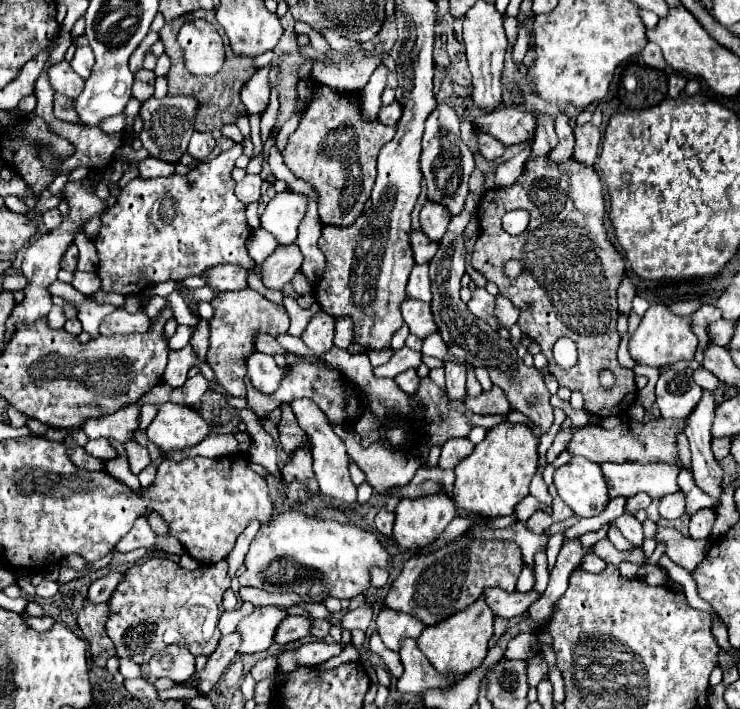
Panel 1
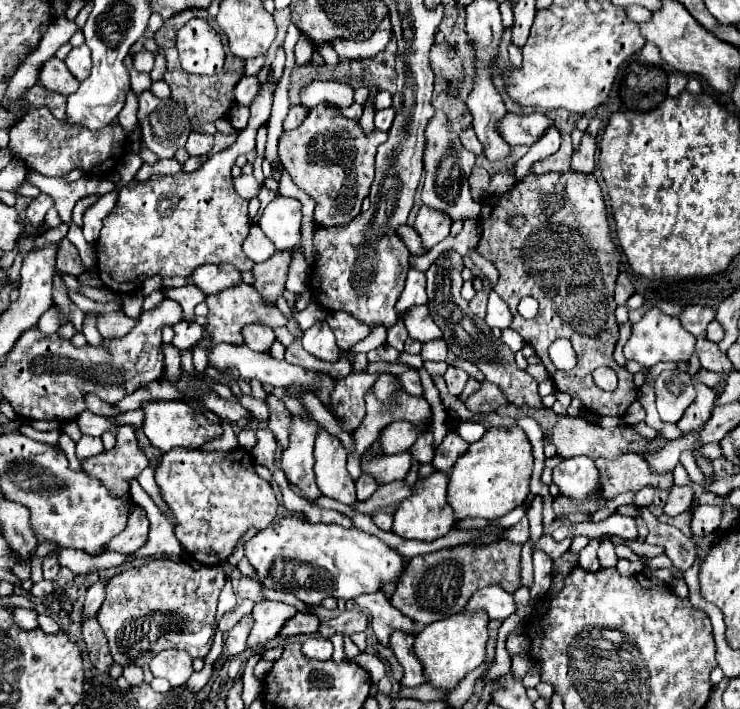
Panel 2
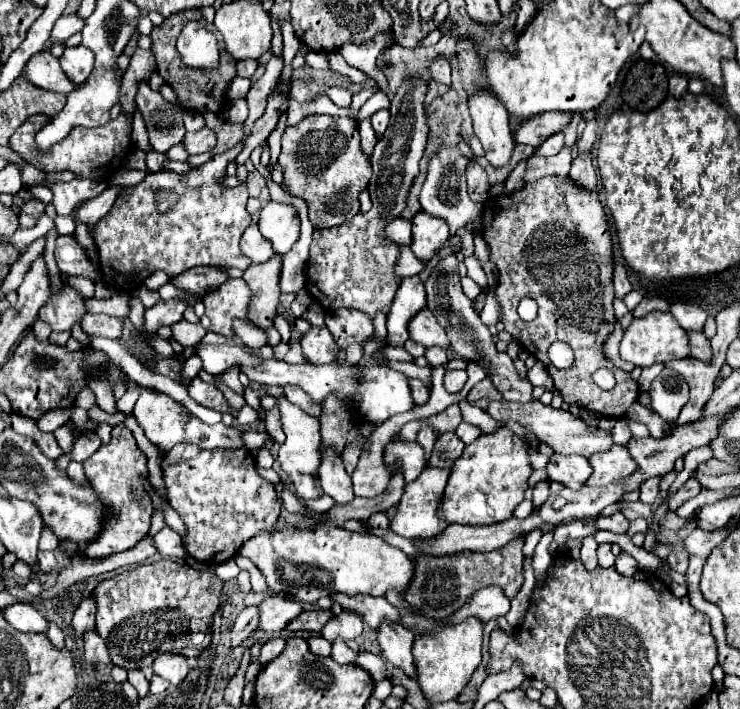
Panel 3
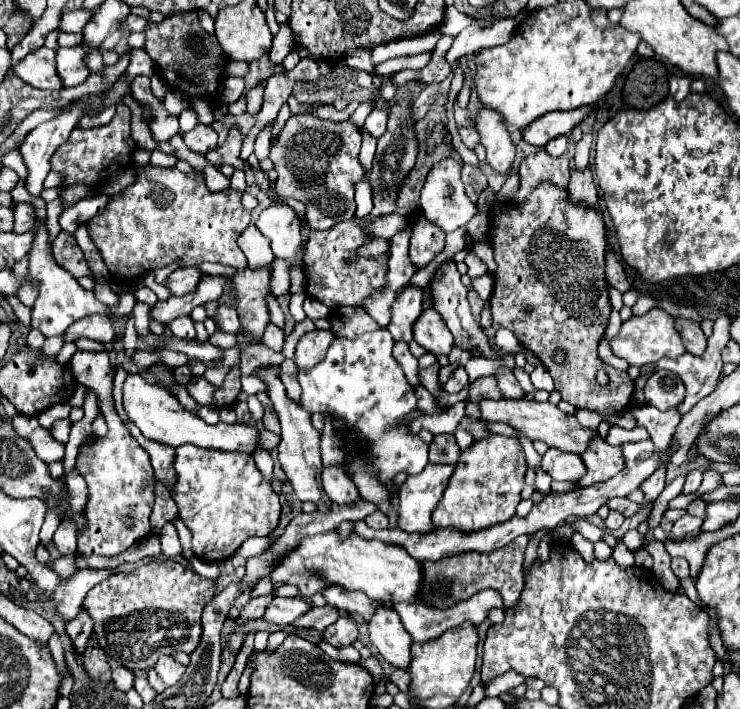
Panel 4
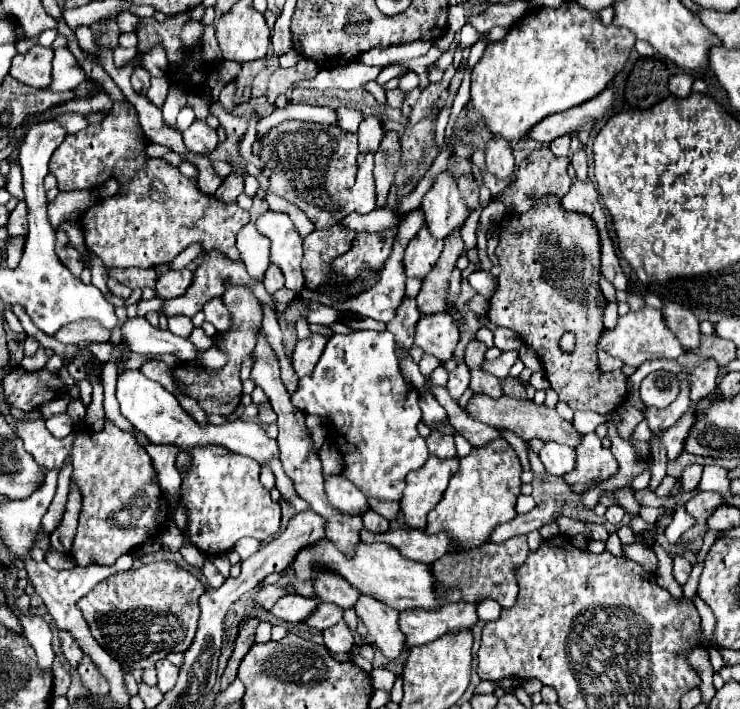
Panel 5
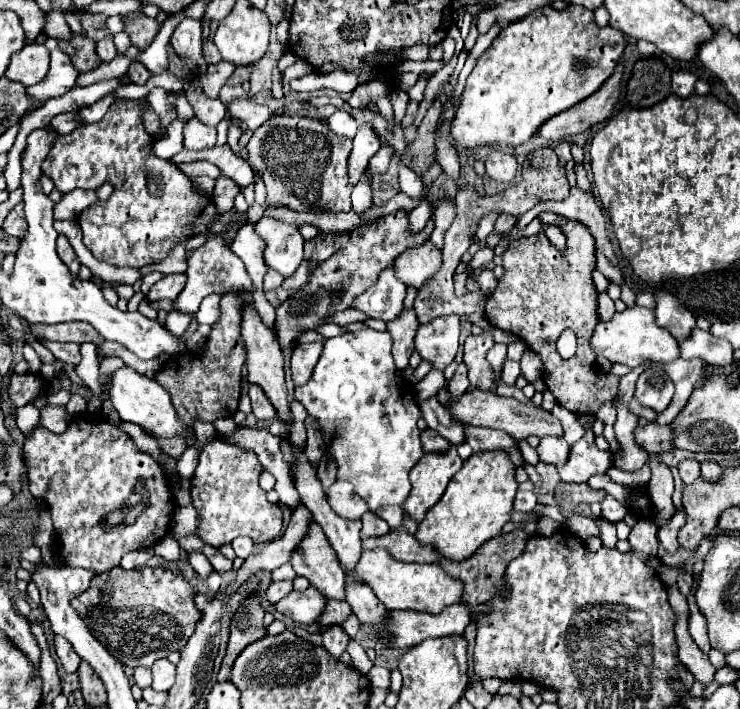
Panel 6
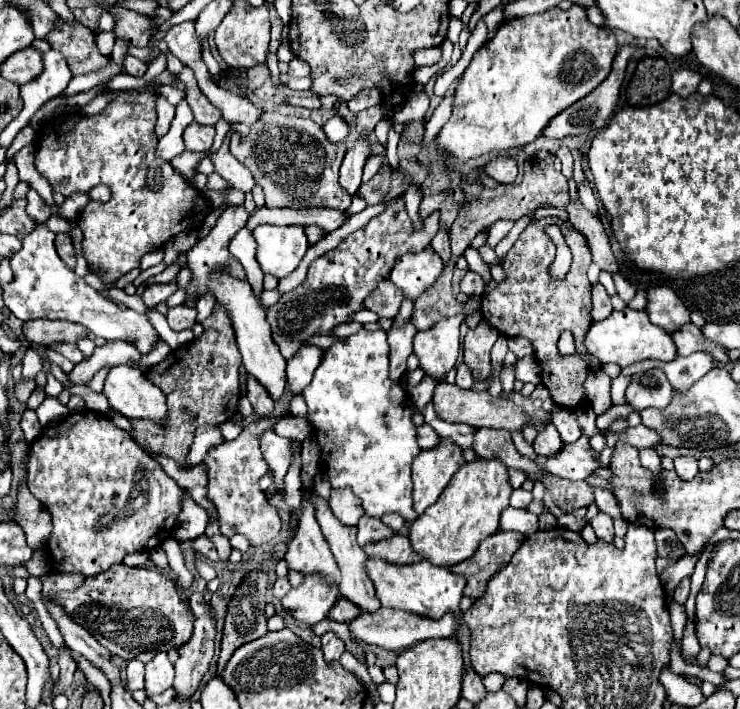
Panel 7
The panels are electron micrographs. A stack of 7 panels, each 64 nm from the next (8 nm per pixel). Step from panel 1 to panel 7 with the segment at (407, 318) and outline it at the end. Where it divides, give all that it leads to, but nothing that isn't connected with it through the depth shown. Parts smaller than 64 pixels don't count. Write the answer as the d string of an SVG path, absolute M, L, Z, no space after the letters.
M464 314L442 318L430 330L416 334L414 354L420 360L420 368L426 376L440 382L454 368L458 358L458 328L464 320Z

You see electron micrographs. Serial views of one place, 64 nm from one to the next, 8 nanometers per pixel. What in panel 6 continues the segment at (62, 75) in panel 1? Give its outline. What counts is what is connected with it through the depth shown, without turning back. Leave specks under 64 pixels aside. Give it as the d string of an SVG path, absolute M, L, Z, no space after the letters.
M38 42L26 44L20 52L16 52L16 56L12 56L4 76L22 82L24 86L32 86L40 82L48 72L48 54L50 52Z

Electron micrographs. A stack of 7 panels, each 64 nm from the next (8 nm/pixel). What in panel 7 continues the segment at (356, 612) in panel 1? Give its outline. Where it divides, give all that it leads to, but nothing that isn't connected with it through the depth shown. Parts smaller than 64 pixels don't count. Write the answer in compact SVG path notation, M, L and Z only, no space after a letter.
M326 632L322 636L322 652L324 652L324 660L326 662L334 662L342 656L344 652L344 642L334 634L334 632Z

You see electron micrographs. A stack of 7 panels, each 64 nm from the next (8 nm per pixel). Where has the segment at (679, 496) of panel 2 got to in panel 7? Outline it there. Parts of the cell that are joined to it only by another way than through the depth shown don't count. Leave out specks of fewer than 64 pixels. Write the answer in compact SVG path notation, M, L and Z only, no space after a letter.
M678 456L674 460L674 468L682 480L692 480L698 474L698 462L692 456Z

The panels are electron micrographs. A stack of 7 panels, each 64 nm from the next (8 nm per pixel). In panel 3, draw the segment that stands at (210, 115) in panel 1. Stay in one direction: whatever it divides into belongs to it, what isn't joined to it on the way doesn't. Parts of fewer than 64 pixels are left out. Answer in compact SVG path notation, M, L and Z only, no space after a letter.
M188 10L188 12L180 12L180 14L172 14L164 20L162 26L154 26L152 28L152 54L156 58L156 64L158 64L158 72L160 76L166 80L168 86L172 86L172 90L176 92L178 100L180 100L180 106L184 110L196 110L196 112L202 112L204 108L212 110L212 112L220 112L224 108L224 98L226 98L226 86L228 82L236 76L236 60L228 54L228 52L222 52L222 64L216 66L216 68L190 68L182 62L182 56L178 54L176 50L176 40L182 32L182 28L188 24L188 22L200 22L206 26L200 10Z

